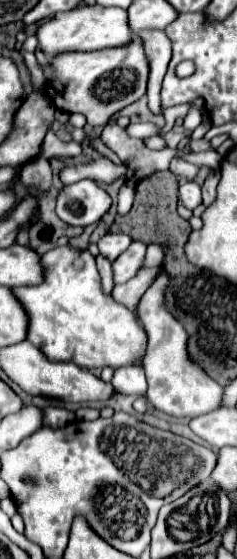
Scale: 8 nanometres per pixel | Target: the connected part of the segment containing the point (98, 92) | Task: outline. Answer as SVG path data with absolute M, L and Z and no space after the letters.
M138 35L132 37L130 45L90 53L62 53L50 59L50 63L56 71L54 77L46 73L52 103L60 111L86 115L90 127L104 127L114 113L146 95L150 61L144 51L144 41Z

